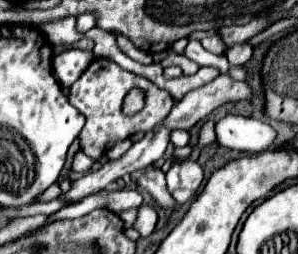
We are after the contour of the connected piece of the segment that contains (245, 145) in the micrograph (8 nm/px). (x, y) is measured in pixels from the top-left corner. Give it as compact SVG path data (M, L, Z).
M226 115L216 123L216 143L244 153L262 153L274 149L276 129L266 121L246 115Z

